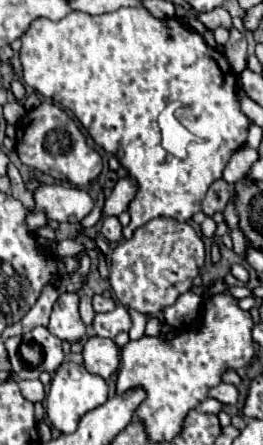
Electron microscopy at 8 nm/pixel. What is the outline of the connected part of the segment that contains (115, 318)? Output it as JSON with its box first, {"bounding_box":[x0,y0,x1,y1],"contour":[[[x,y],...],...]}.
{"bounding_box":[92,305,132,337],"contour":[[[116,305],[114,311],[110,313],[98,313],[94,317],[94,323],[92,323],[92,329],[96,335],[102,335],[102,337],[116,337],[118,333],[122,331],[130,331],[132,327],[132,319],[130,319],[130,313],[124,305]]]}

